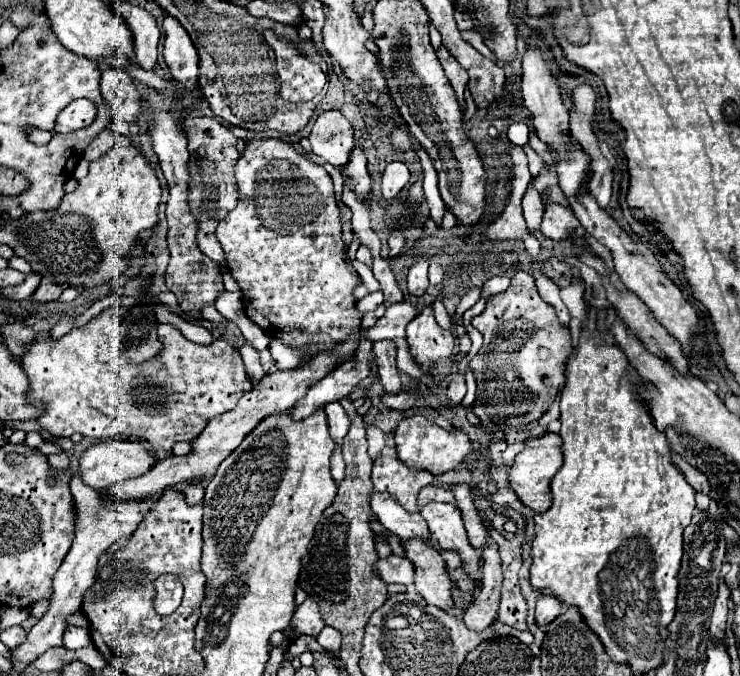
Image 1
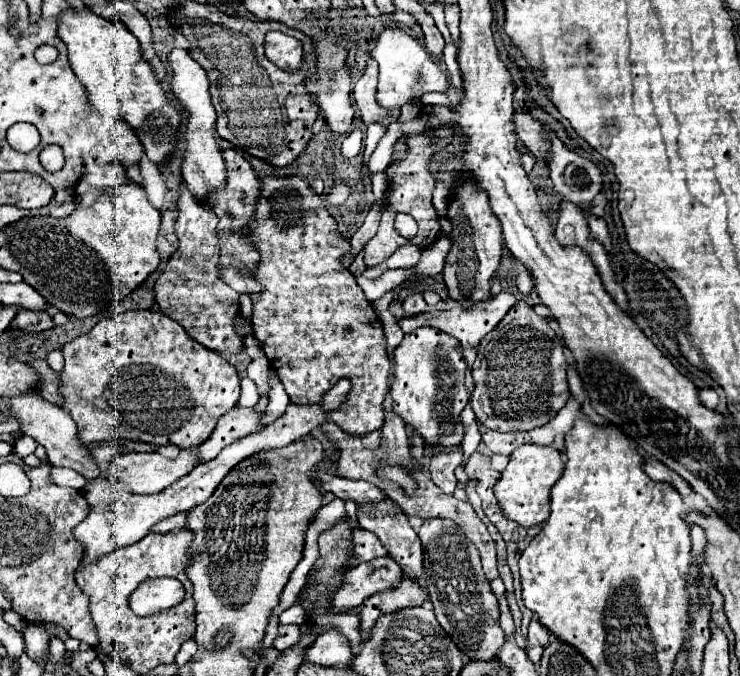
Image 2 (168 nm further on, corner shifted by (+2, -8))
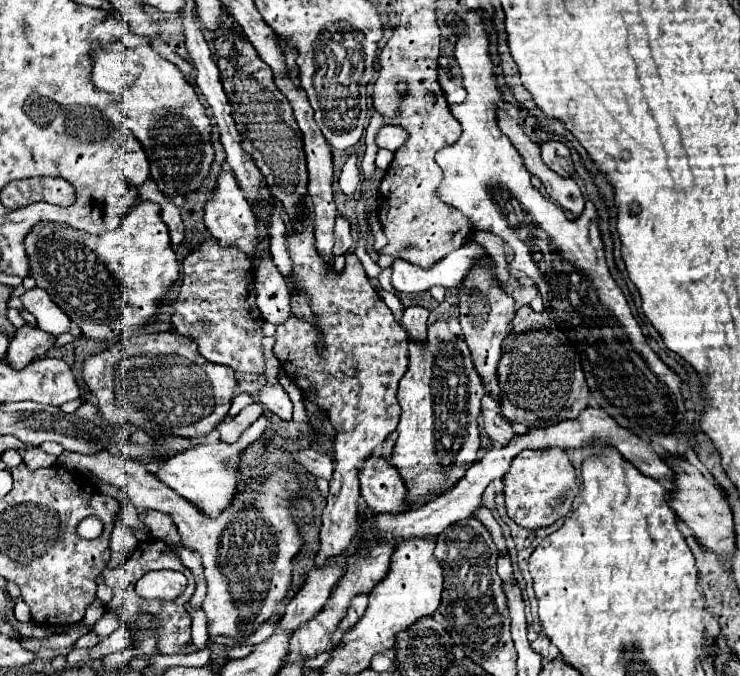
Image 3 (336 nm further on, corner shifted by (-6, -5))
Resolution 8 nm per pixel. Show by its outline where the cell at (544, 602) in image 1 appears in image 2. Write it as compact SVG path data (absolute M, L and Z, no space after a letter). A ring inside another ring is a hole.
M534 617L534 619L530 621L530 627L528 627L528 643L530 643L530 645L542 645L542 647L546 647L548 641L550 641L550 633L548 633L546 627L542 627L540 621Z

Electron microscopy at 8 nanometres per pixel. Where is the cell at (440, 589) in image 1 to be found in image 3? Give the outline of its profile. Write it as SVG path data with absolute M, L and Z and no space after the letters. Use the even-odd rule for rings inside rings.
M374 456L360 470L360 494L374 514L400 514L410 510L406 502L406 484L398 470L384 458Z

